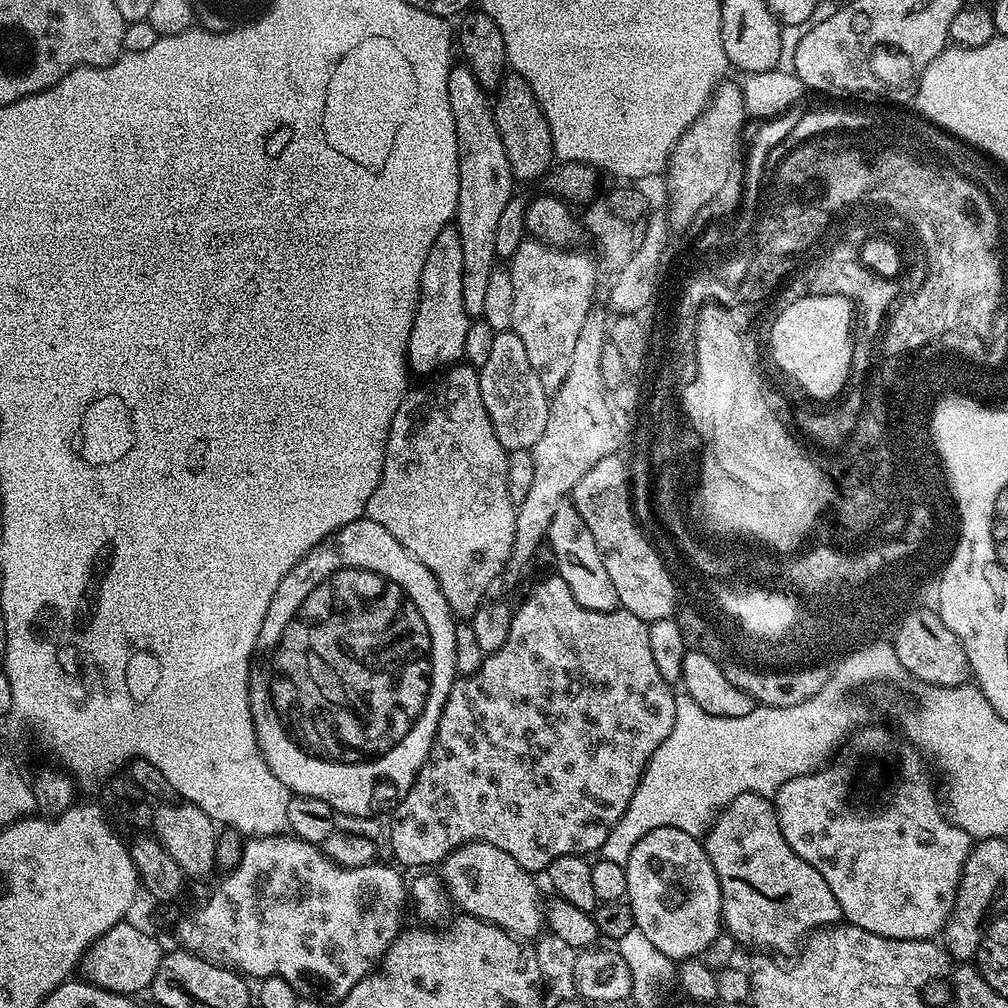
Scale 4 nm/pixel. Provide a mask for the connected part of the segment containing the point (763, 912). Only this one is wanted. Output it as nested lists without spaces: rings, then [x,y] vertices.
[[[756,792],[738,794],[738,798],[729,802],[712,821],[702,843],[714,866],[714,874],[718,874],[723,927],[727,935],[733,936],[737,945],[760,948],[756,950],[764,954],[795,953],[805,937],[817,928],[841,923],[838,898],[834,898],[830,886],[826,886],[826,878],[822,878],[822,874],[818,874],[810,862],[798,858],[798,854],[790,850],[790,842],[786,842],[778,826],[776,805],[769,797]]]

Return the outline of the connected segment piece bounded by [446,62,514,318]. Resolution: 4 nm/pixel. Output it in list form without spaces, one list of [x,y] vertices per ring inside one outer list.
[[[460,62],[448,71],[446,90],[450,90],[450,110],[454,114],[460,155],[460,185],[454,226],[462,238],[462,306],[469,318],[483,317],[482,305],[490,287],[490,274],[498,266],[494,238],[502,210],[514,198],[514,177],[506,162],[506,146],[498,134],[492,113],[494,104],[489,89],[474,78],[468,65]]]

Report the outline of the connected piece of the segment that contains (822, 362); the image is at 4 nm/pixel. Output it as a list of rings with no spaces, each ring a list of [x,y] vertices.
[[[844,294],[834,295],[799,297],[798,302],[791,303],[778,315],[768,336],[771,363],[781,373],[784,371],[812,402],[834,400],[841,381],[845,380],[845,368],[854,339],[853,301]]]

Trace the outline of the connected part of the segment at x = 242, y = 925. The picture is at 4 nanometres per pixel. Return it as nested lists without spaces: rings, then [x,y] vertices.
[[[291,834],[257,836],[249,839],[245,844],[248,845],[240,852],[240,865],[213,890],[208,904],[199,905],[200,924],[196,924],[196,928],[176,928],[176,936],[183,943],[181,945],[187,951],[203,956],[204,959],[211,960],[213,963],[223,964],[240,971],[245,977],[277,976],[278,978],[284,978],[286,982],[290,982],[290,986],[294,986],[297,994],[305,994],[304,992],[310,991],[311,988],[317,988],[328,1000],[333,1000],[333,1002],[343,1000],[346,994],[350,994],[350,990],[354,990],[354,986],[358,986],[358,982],[362,978],[366,978],[371,972],[376,971],[380,961],[383,960],[386,954],[386,950],[400,935],[402,925],[405,923],[405,921],[403,922],[404,904],[406,908],[406,901],[410,896],[409,889],[406,887],[406,880],[403,880],[395,872],[397,869],[391,863],[388,865],[373,862],[357,868],[342,868],[335,860],[325,856],[317,845],[307,844],[304,840],[297,840]]]

